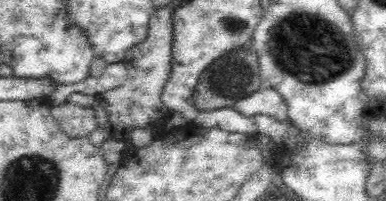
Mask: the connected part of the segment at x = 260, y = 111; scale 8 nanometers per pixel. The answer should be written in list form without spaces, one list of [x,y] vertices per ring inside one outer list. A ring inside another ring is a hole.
[[[256,90],[240,98],[234,108],[250,118],[256,116],[274,116],[278,120],[288,118],[288,104],[278,90]]]

